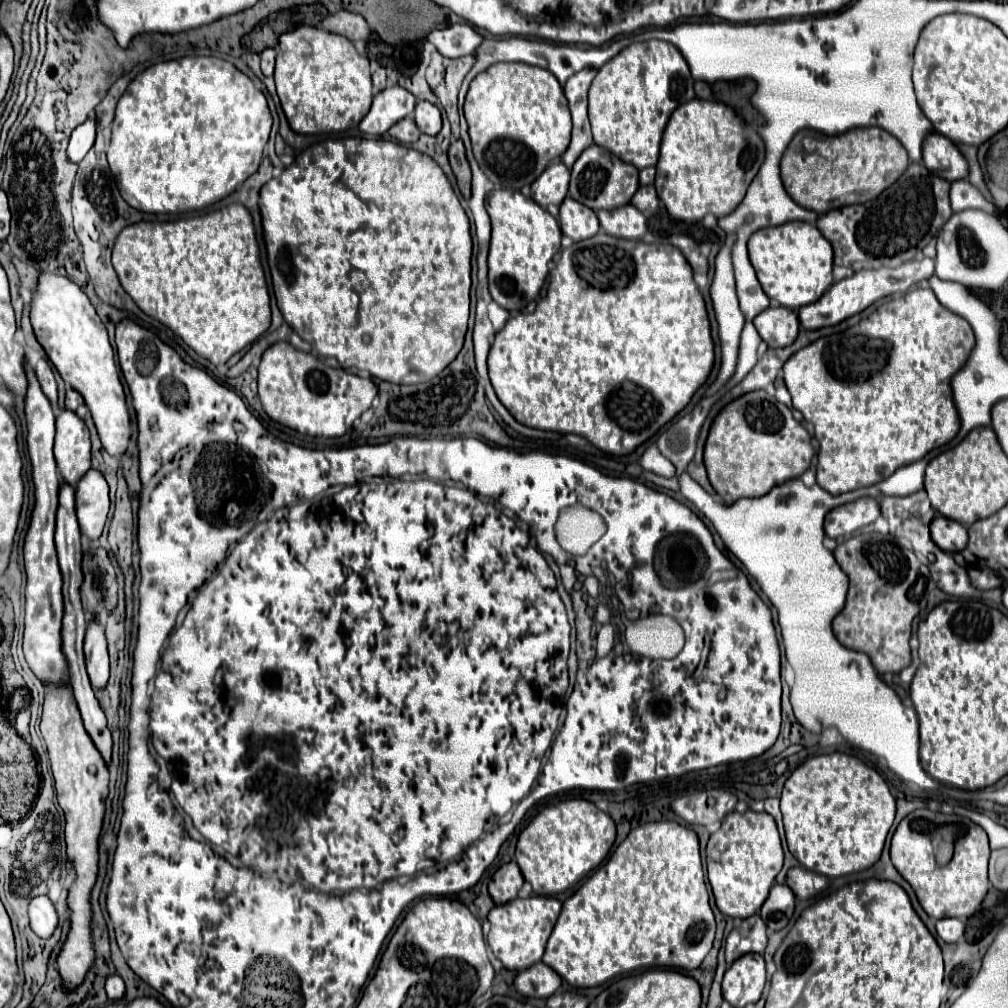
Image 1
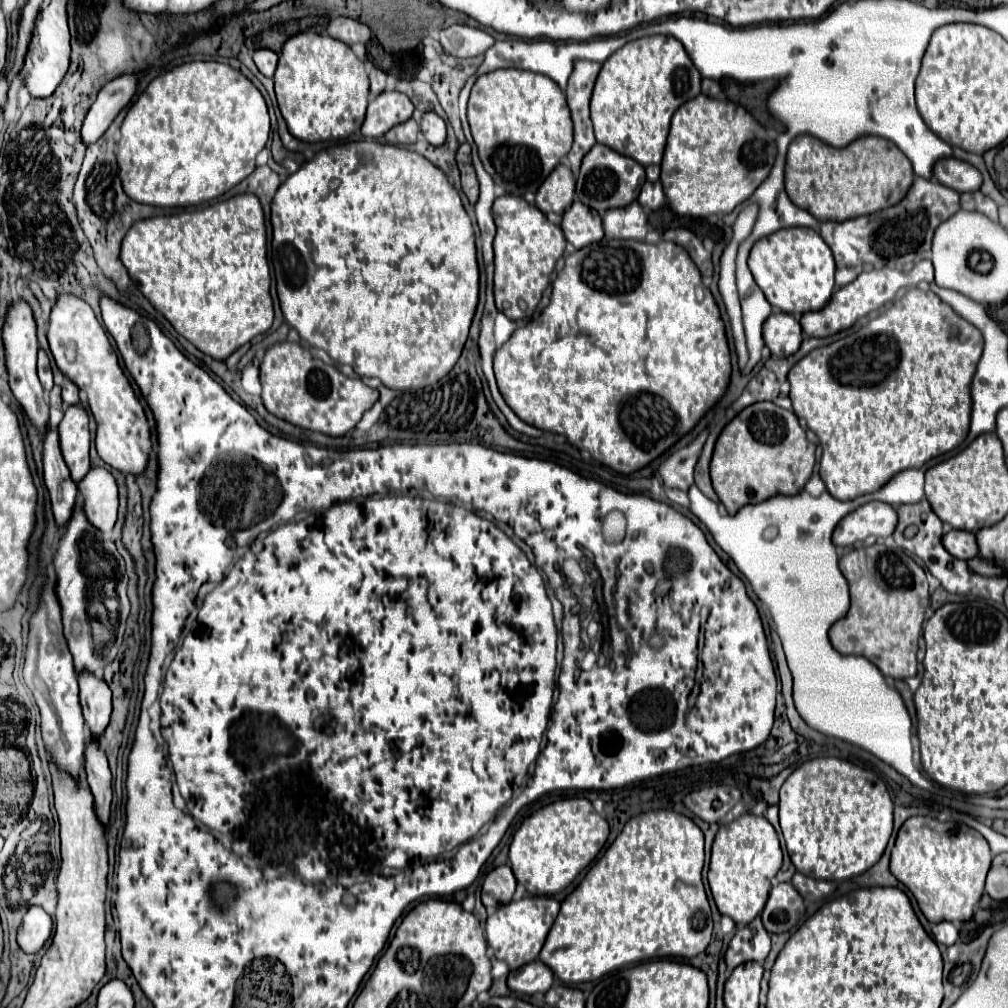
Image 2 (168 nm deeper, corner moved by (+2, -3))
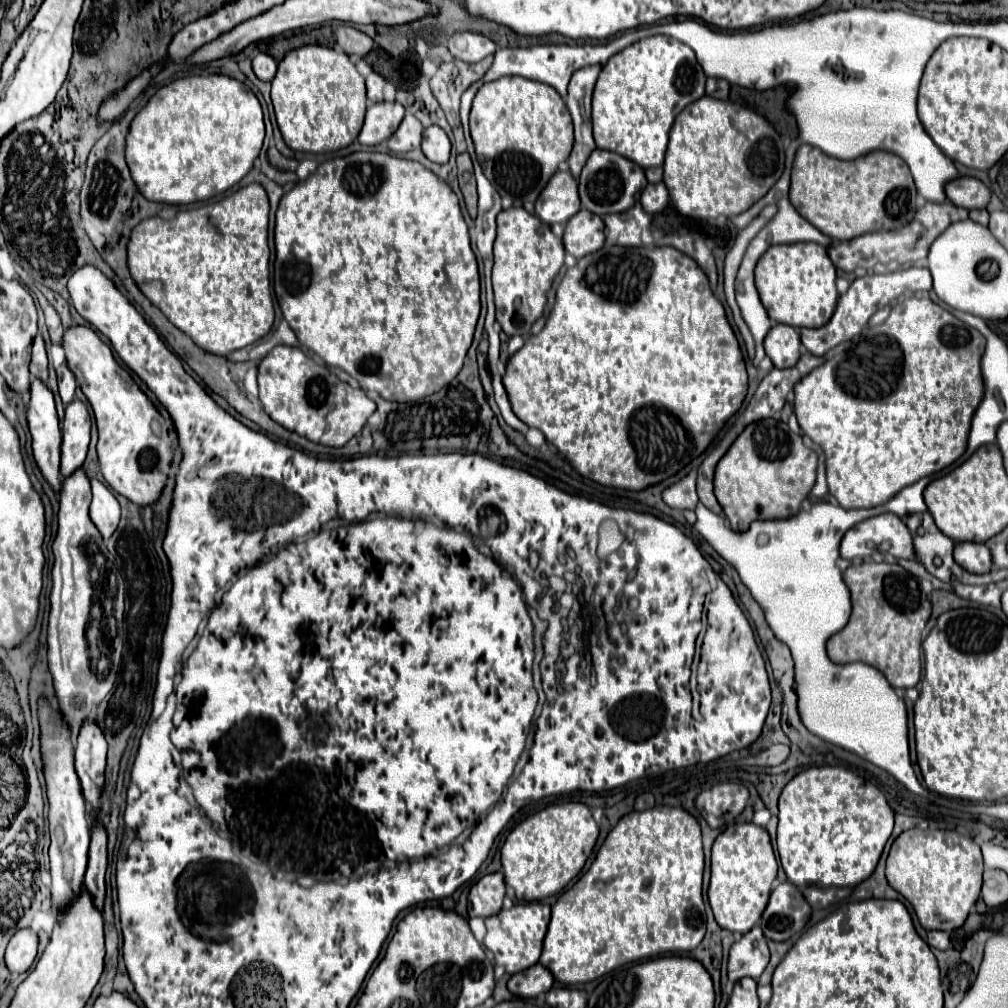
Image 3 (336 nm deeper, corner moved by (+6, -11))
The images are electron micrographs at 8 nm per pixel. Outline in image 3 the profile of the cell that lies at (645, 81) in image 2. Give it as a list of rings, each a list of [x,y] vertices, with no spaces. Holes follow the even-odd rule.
[[[654,35],[654,37],[646,37],[626,47],[624,51],[608,59],[608,63],[602,67],[600,77],[596,81],[596,89],[592,97],[592,125],[594,125],[596,145],[600,149],[620,153],[622,157],[632,159],[644,169],[660,167],[664,163],[664,153],[668,147],[668,133],[676,115],[686,105],[700,99],[704,95],[704,89],[706,89],[706,75],[700,63],[696,63],[696,55],[688,45],[672,37]]]

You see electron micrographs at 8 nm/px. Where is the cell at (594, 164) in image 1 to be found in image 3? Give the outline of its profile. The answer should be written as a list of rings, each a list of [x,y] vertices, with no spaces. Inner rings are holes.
[[[604,149],[592,151],[578,181],[580,181],[582,205],[600,217],[608,215],[608,213],[626,211],[628,207],[632,207],[632,203],[636,203],[642,187],[648,185],[648,181],[644,177],[644,169],[640,165],[636,165],[634,161],[622,157],[614,151],[604,151]]]

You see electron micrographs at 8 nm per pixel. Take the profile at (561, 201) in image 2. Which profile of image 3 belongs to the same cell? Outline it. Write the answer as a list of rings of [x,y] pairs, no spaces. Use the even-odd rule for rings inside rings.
[[[558,171],[552,175],[540,197],[536,199],[536,215],[548,223],[568,223],[572,215],[580,211],[578,181],[570,171]]]

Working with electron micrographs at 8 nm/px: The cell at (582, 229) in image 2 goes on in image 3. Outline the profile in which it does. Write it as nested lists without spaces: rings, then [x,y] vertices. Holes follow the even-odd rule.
[[[580,209],[564,229],[564,247],[576,259],[598,251],[606,241],[604,221],[588,209]]]

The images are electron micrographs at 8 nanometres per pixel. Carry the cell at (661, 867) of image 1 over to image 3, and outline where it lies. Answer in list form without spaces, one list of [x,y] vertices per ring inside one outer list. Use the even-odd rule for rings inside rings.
[[[668,805],[624,815],[608,833],[590,869],[566,889],[552,907],[552,921],[544,937],[540,963],[552,971],[556,981],[578,985],[632,961],[692,951],[706,933],[702,871],[702,833],[694,815]]]

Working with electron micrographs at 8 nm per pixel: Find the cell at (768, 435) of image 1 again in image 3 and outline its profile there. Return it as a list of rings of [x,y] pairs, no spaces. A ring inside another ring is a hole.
[[[764,419],[748,425],[742,435],[732,443],[728,453],[720,459],[714,475],[714,493],[718,503],[724,509],[726,519],[730,521],[730,527],[734,531],[746,531],[752,521],[764,521],[764,519],[788,519],[800,511],[802,501],[808,497],[816,483],[816,463],[818,455],[812,449],[804,445],[802,436],[792,433],[790,427],[776,419]]]

